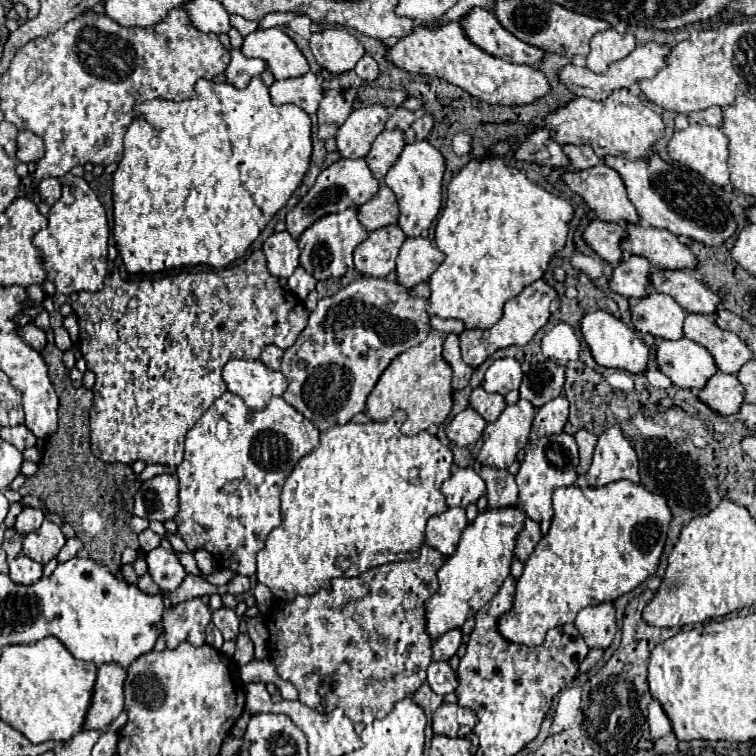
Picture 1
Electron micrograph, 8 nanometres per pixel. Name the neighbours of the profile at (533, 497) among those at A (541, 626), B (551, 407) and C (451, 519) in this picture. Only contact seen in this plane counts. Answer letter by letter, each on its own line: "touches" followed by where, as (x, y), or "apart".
A: touches (552, 496)
B: touches (546, 435)
C: apart

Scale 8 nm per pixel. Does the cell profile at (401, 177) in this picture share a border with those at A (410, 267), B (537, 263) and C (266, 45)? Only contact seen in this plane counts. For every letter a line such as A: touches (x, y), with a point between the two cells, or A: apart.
A: touches (415, 237)
B: touches (436, 218)
C: apart

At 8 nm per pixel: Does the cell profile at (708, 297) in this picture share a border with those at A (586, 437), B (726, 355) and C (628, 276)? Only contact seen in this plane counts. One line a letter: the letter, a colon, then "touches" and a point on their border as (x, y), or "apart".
A: apart
B: touches (701, 313)
C: touches (648, 279)

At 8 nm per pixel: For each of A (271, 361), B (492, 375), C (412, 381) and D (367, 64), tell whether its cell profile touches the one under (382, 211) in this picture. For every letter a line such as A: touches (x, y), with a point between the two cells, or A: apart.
A: apart
B: apart
C: apart
D: apart

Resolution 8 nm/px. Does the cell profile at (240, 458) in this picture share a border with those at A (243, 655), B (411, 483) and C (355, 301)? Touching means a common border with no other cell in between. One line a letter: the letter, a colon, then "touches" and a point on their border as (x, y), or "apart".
A: apart
B: touches (279, 501)
C: touches (300, 413)

